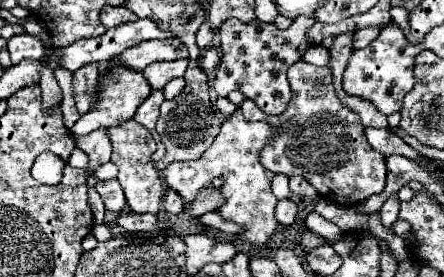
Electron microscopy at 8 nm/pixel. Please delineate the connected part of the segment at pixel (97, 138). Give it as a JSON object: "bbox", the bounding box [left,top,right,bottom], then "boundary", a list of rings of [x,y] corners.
{"bbox":[75,129,111,177],"boundary":[[[97,129],[85,137],[75,137],[75,145],[81,151],[85,151],[85,155],[89,157],[89,167],[85,169],[89,173],[89,177],[93,177],[97,167],[107,163],[111,157],[111,145],[109,145],[105,129]]]}

